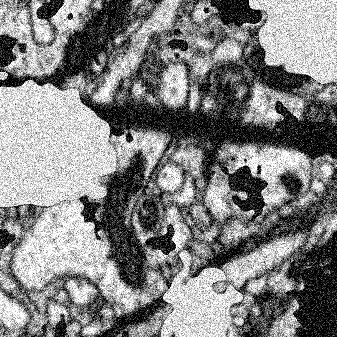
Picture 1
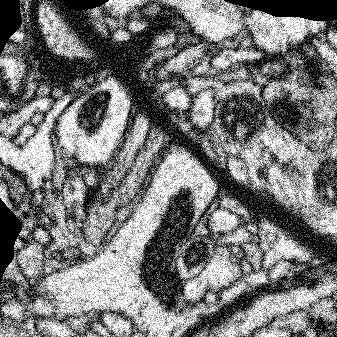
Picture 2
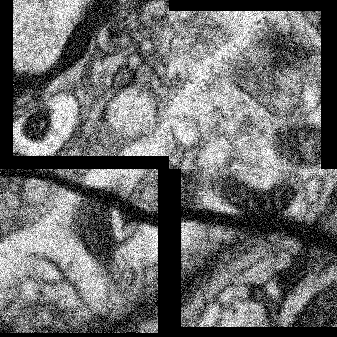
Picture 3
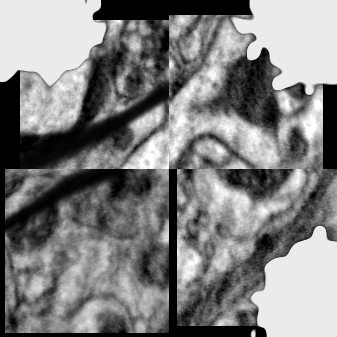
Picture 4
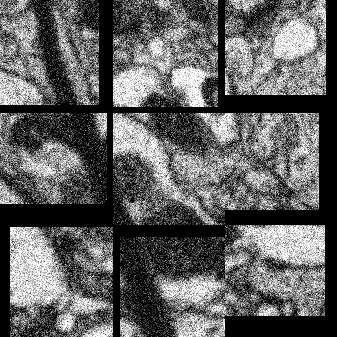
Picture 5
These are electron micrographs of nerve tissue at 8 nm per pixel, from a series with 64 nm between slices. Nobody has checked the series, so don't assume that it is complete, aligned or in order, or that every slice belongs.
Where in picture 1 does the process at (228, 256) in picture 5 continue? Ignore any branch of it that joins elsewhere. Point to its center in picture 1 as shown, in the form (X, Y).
(84, 293)

